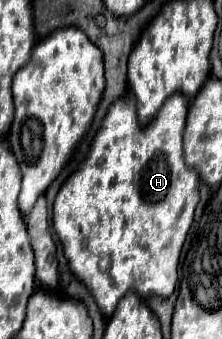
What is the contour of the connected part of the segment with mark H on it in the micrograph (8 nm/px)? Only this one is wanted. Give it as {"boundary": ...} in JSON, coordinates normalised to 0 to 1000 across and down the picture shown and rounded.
{"boundary":[[[599,274],[563,280],[554,292],[536,292],[536,304],[509,304],[482,327],[482,345],[464,351],[464,369],[455,381],[437,386],[419,422],[410,422],[410,440],[401,440],[401,457],[392,469],[374,475],[374,487],[284,540],[284,552],[266,558],[257,569],[257,587],[248,587],[248,617],[239,617],[239,670],[248,670],[248,687],[257,699],[275,705],[284,717],[284,740],[293,740],[293,758],[311,770],[311,788],[320,799],[338,805],[338,817],[401,853],[401,864],[419,870],[446,917],[473,929],[473,935],[500,935],[536,882],[572,864],[572,858],[608,858],[635,882],[662,882],[680,870],[707,870],[707,876],[770,876],[788,847],[797,847],[797,788],[806,788],[806,758],[815,758],[815,735],[824,735],[824,717],[842,705],[842,687],[860,676],[860,658],[869,658],[869,640],[878,640],[878,611],[896,599],[896,516],[878,516],[878,504],[860,504],[833,481],[824,481],[824,386],[833,386],[833,345],[842,345],[842,322],[851,322],[851,298],[815,280],[770,280],[770,292],[752,292],[752,304],[725,316],[716,339],[698,357],[680,357],[680,369],[662,375],[635,375],[626,357],[617,357],[617,333],[608,333],[608,292],[599,292]]]}

